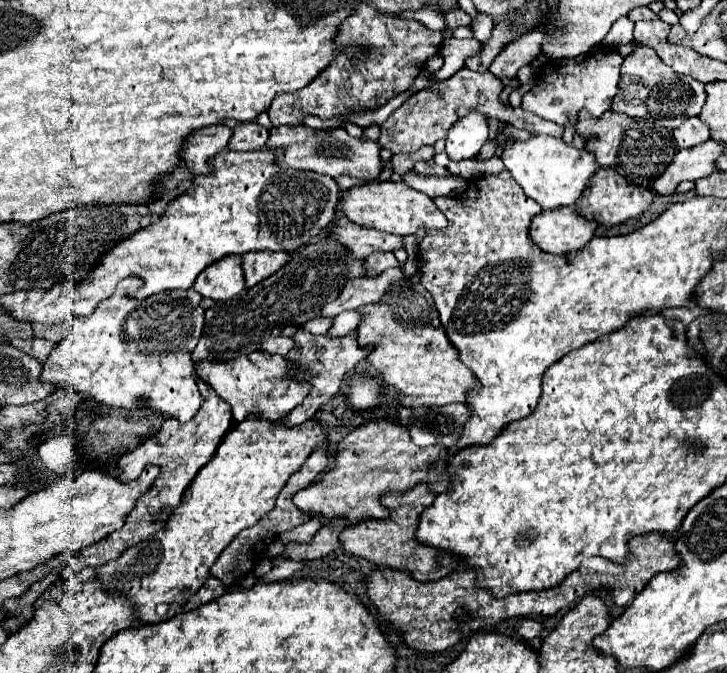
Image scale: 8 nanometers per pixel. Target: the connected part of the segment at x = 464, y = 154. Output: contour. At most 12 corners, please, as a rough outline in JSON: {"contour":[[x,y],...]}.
{"contour":[[463,116],[447,134],[447,156],[477,156],[489,138],[487,116]]}

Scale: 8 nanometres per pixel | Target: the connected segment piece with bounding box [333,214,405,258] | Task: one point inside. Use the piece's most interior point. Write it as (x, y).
(363, 241)

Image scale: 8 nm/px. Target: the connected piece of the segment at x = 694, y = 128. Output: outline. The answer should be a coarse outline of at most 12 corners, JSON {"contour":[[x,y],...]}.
{"contour":[[699,116],[675,128],[677,148],[709,140],[707,124]]}

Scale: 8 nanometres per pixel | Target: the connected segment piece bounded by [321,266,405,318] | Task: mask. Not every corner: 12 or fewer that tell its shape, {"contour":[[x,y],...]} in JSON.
{"contour":[[399,266],[379,276],[347,280],[339,298],[321,316],[379,302],[405,280]]}

